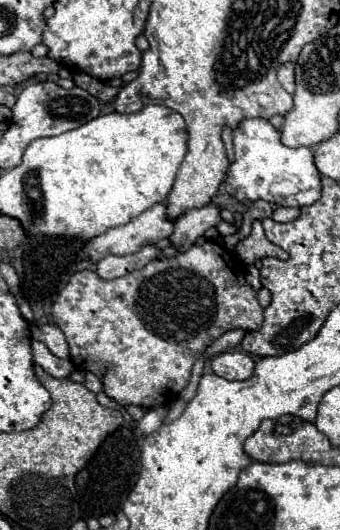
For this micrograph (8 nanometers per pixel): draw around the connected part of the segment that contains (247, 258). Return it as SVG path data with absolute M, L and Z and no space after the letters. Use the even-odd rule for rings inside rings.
M254 222L250 236L246 236L236 244L236 254L244 264L254 264L256 260L262 260L268 256L274 256L278 260L288 260L288 254L280 246L266 240L260 222Z

